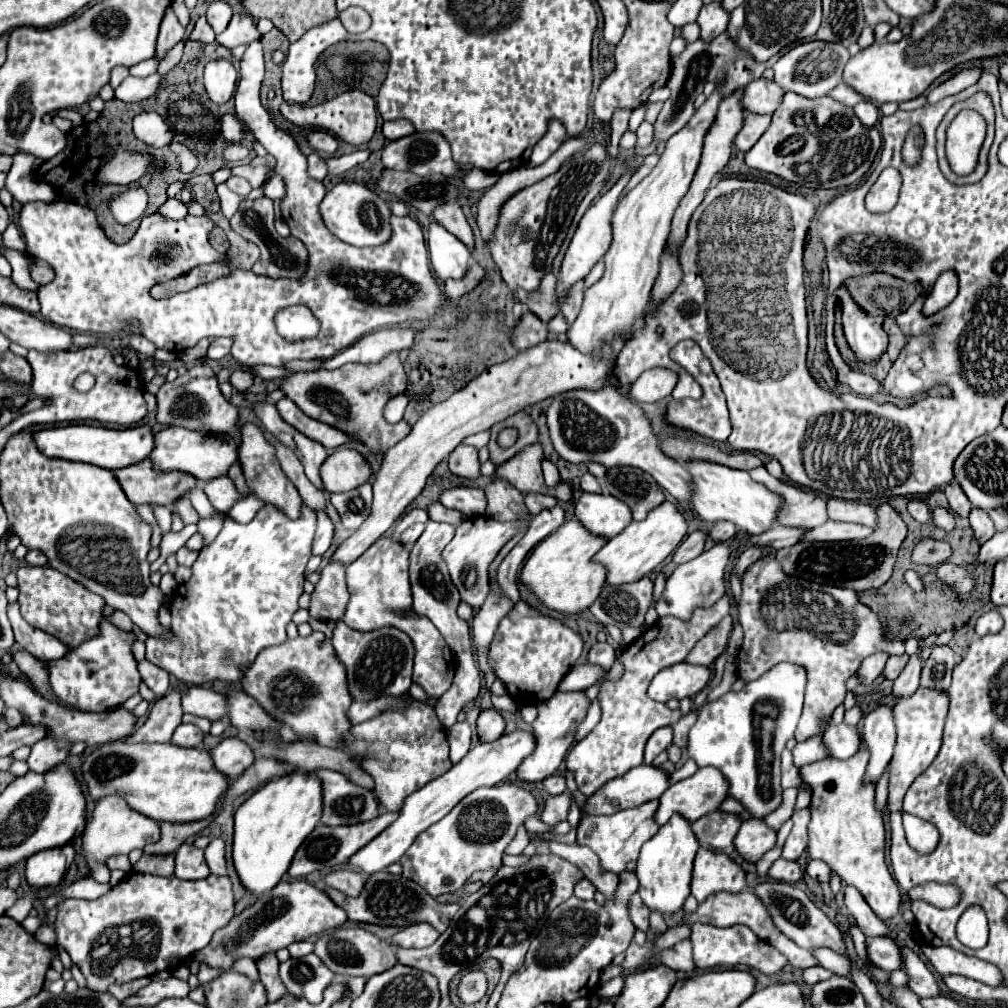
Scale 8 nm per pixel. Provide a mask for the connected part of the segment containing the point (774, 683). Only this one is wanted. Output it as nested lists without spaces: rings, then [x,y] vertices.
[[[793,662],[775,664],[761,678],[745,684],[739,692],[727,692],[715,702],[705,702],[699,708],[699,718],[689,732],[689,758],[697,762],[697,766],[713,766],[723,772],[729,780],[729,796],[737,798],[755,818],[765,818],[781,804],[781,784],[779,784],[779,768],[781,768],[781,752],[787,742],[793,738],[797,722],[803,710],[803,694],[805,694],[807,670]]]

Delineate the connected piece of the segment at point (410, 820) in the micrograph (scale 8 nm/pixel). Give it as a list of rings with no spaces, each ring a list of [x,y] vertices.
[[[515,730],[511,734],[503,734],[495,742],[477,744],[449,772],[445,772],[441,778],[435,778],[433,782],[429,782],[427,786],[423,786],[421,790],[405,798],[403,808],[399,810],[399,818],[391,826],[387,826],[373,842],[369,842],[369,846],[363,846],[357,854],[353,854],[353,858],[349,858],[349,864],[357,866],[365,874],[373,874],[373,872],[385,870],[393,862],[399,862],[399,858],[407,852],[407,848],[417,838],[417,834],[421,834],[423,830],[439,822],[443,814],[447,816],[451,808],[473,790],[481,786],[497,786],[499,782],[507,780],[509,774],[513,774],[517,766],[533,752],[533,746],[535,746],[533,732],[527,732],[527,730]]]

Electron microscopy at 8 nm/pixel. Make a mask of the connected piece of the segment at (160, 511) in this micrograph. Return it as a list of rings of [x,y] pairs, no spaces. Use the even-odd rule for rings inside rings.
[[[153,506],[153,512],[155,512],[155,518],[159,522],[159,528],[163,532],[169,532],[171,530],[171,510],[163,508],[163,506]]]

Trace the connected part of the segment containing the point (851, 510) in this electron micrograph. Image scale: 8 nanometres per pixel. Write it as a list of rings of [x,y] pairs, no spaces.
[[[831,498],[827,502],[829,506],[829,516],[831,520],[841,520],[841,522],[857,522],[865,526],[877,526],[879,514],[877,508],[865,502],[853,502],[853,500],[837,500]]]

